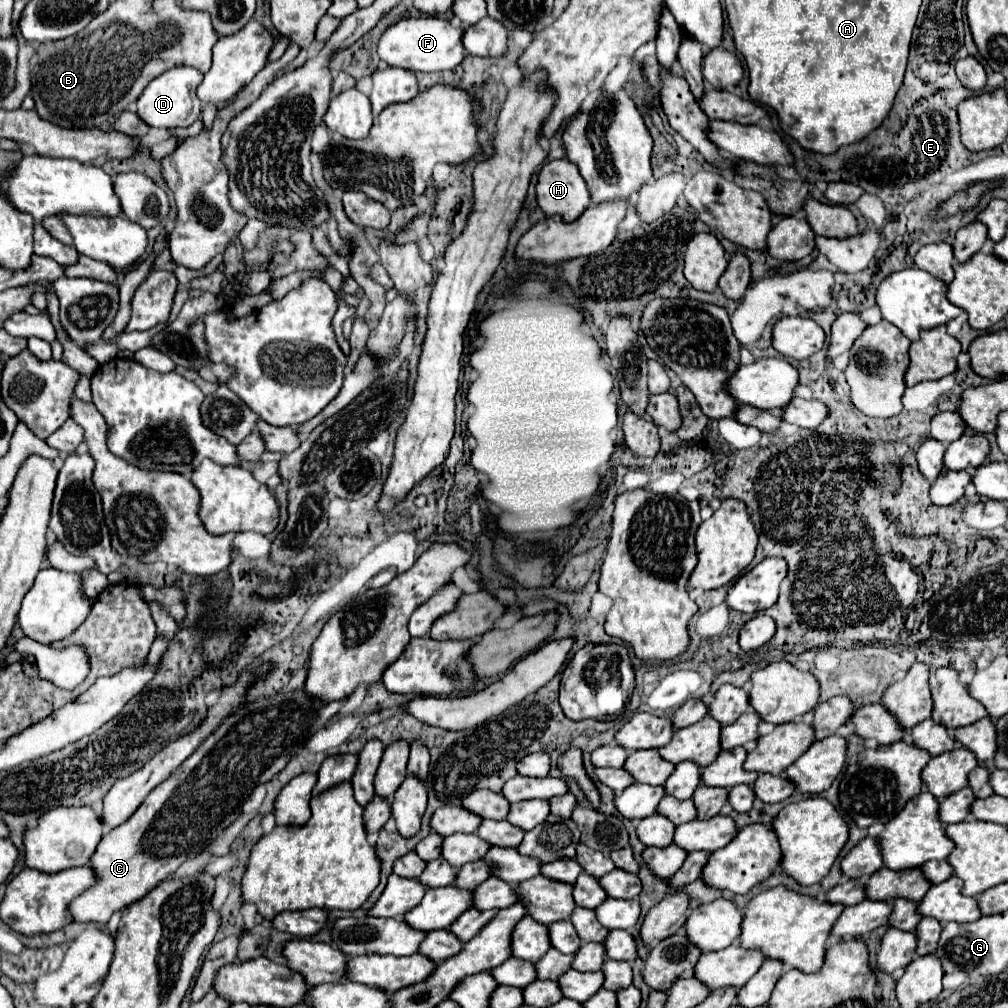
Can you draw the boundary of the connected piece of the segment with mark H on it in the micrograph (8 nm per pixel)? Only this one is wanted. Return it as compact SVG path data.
M570 160L546 162L538 174L536 200L546 216L560 214L564 220L576 220L590 206L590 192L576 164Z

